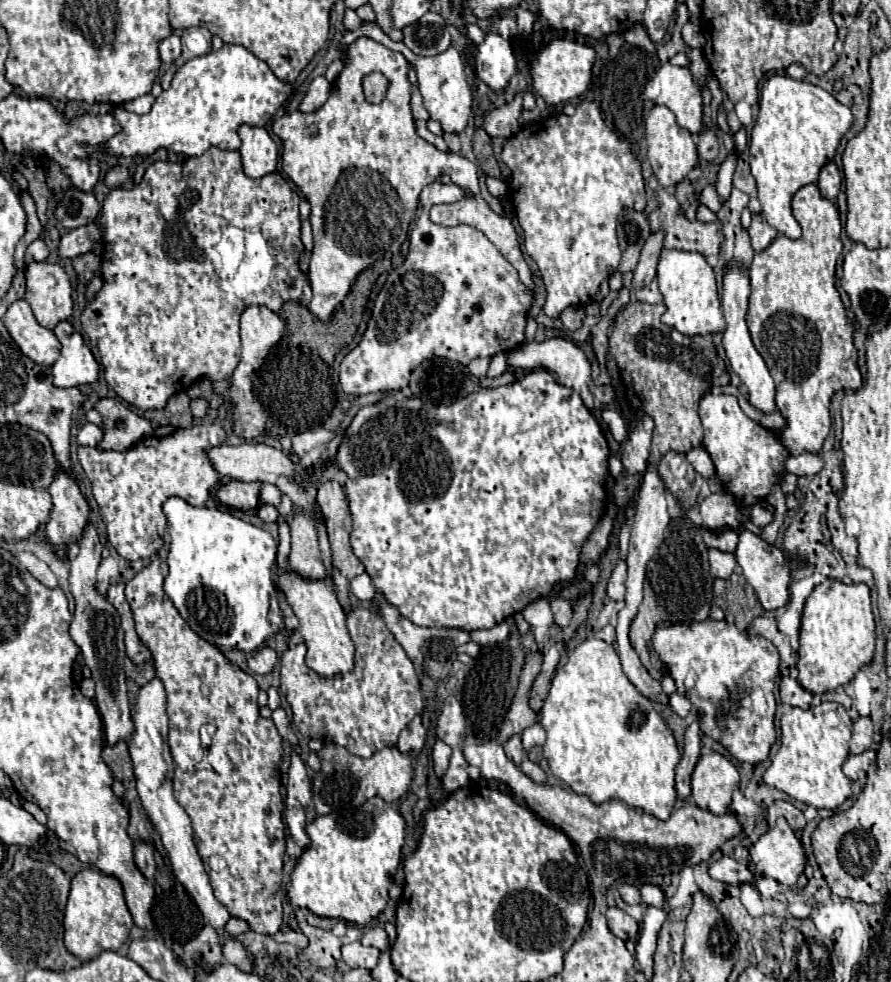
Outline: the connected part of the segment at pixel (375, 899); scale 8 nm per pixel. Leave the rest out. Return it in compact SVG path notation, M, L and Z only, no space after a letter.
M380 797L368 799L350 813L330 813L316 817L306 833L312 845L300 855L288 881L288 899L296 907L306 907L320 917L346 919L368 925L388 903L388 889L396 875L406 841L406 821Z

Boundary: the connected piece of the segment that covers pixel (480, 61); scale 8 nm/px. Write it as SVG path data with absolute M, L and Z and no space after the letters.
M488 33L484 43L476 47L476 75L496 93L504 91L504 87L508 85L510 77L518 71L516 67L516 59L514 59L514 53L512 53L512 45L508 39L500 37L498 33Z

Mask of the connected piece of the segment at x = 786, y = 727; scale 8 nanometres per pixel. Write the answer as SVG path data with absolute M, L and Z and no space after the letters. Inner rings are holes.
M822 703L806 711L798 707L786 709L780 719L780 749L764 773L764 783L818 809L840 807L852 795L852 781L842 773L842 765L850 755L848 741L852 735L844 715L848 713L838 703Z

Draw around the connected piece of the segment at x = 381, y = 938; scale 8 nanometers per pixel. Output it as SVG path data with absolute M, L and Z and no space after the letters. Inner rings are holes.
M376 925L372 927L370 931L364 933L362 937L362 943L364 945L372 945L372 947L378 947L378 949L388 949L390 947L390 939L388 939L388 933L382 925Z

